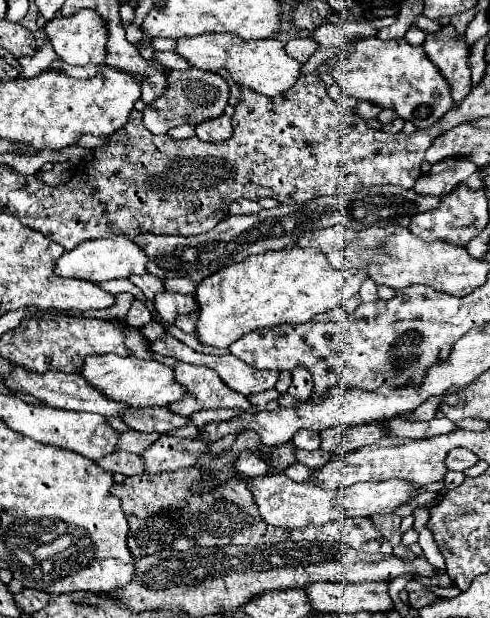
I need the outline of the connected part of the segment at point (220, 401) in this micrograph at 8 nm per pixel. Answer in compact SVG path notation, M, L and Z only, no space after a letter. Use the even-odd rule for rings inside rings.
M178 361L174 377L188 387L188 397L170 405L170 409L178 415L188 417L200 409L250 409L248 397L226 387L214 369Z

